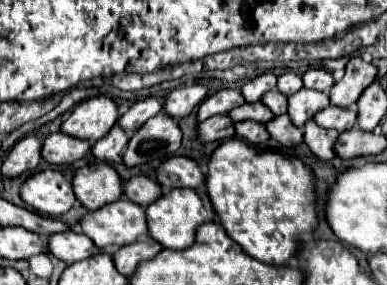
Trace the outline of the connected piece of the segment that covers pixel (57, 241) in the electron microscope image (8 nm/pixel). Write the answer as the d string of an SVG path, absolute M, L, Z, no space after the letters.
M62 231L62 233L50 235L48 249L54 257L62 259L68 265L88 259L90 255L96 255L100 251L86 235L74 233L74 231Z

